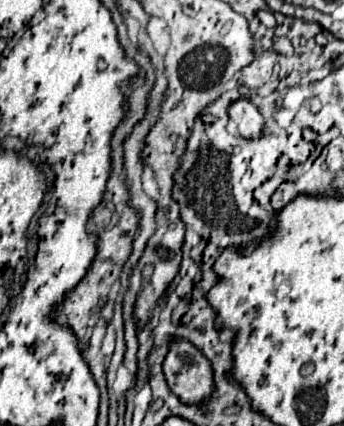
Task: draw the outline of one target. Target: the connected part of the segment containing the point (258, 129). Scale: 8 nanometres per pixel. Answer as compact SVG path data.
M248 99L234 101L228 113L230 113L230 119L238 125L238 131L242 137L260 139L264 135L264 129L266 129L264 117Z

